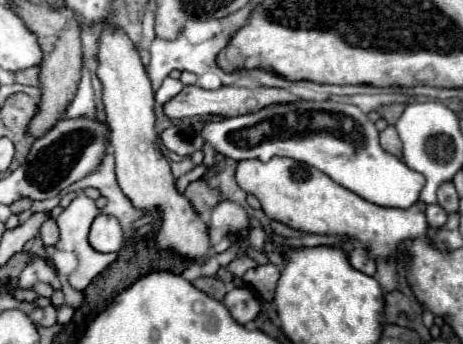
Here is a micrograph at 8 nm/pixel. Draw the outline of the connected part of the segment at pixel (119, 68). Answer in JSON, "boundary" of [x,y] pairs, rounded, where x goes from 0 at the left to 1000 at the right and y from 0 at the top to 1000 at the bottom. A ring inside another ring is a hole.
{"boundary":[[[225,84],[212,142],[212,224],[225,253],[229,358],[238,363],[238,416],[251,456],[255,538],[289,602],[341,631],[337,712],[341,724],[376,724],[393,747],[436,759],[454,718],[449,660],[415,608],[410,584],[376,544],[367,480],[341,433],[341,387],[333,375],[333,265],[311,189],[294,154],[294,131],[259,84]]]}

